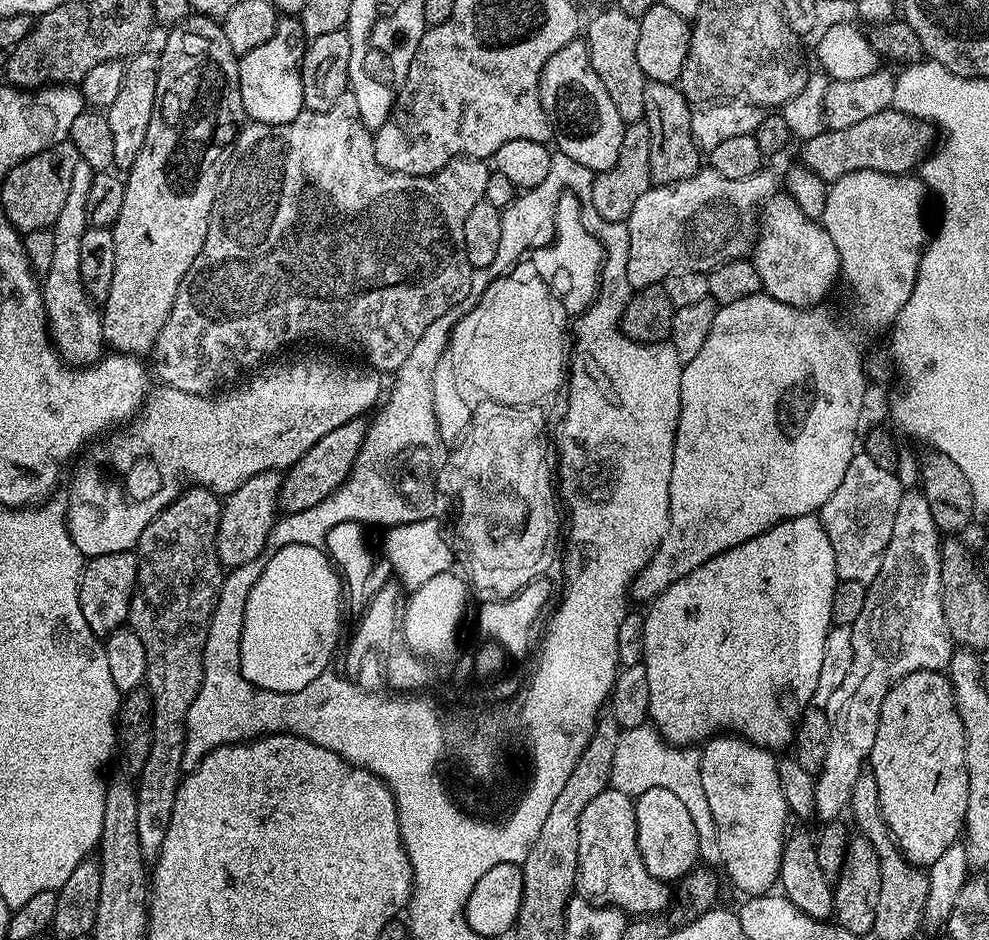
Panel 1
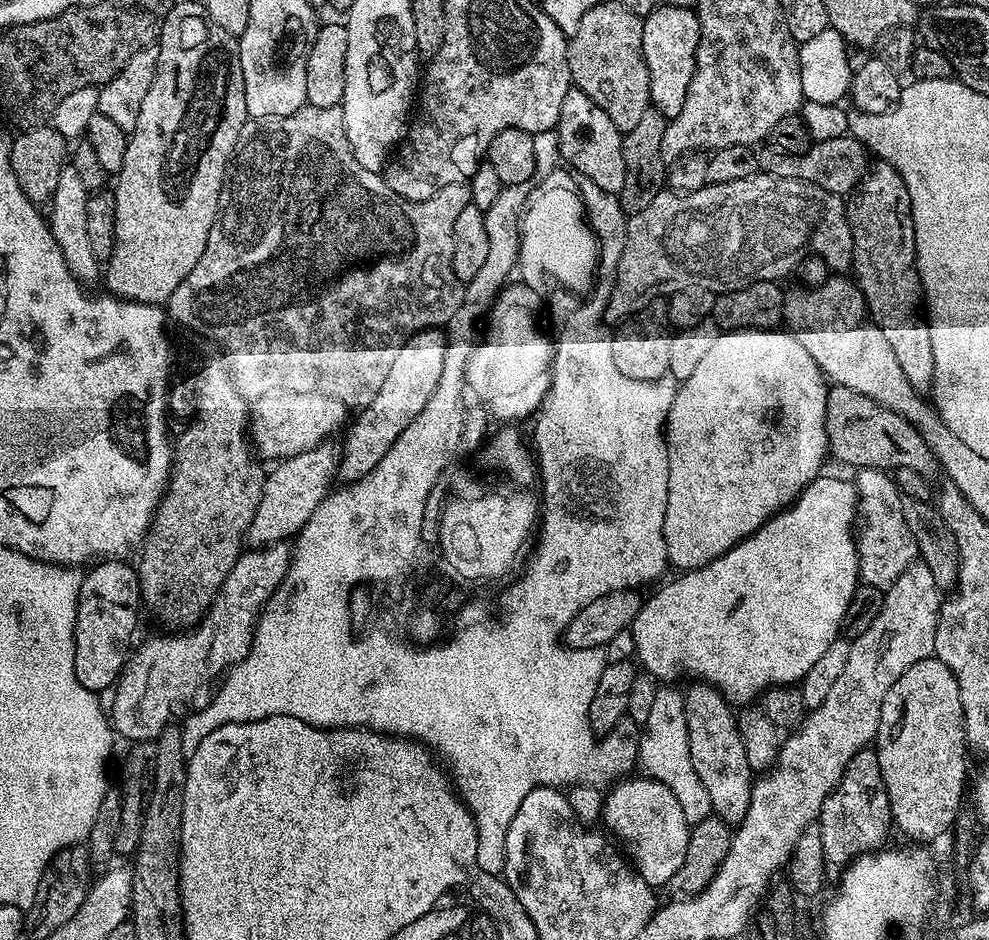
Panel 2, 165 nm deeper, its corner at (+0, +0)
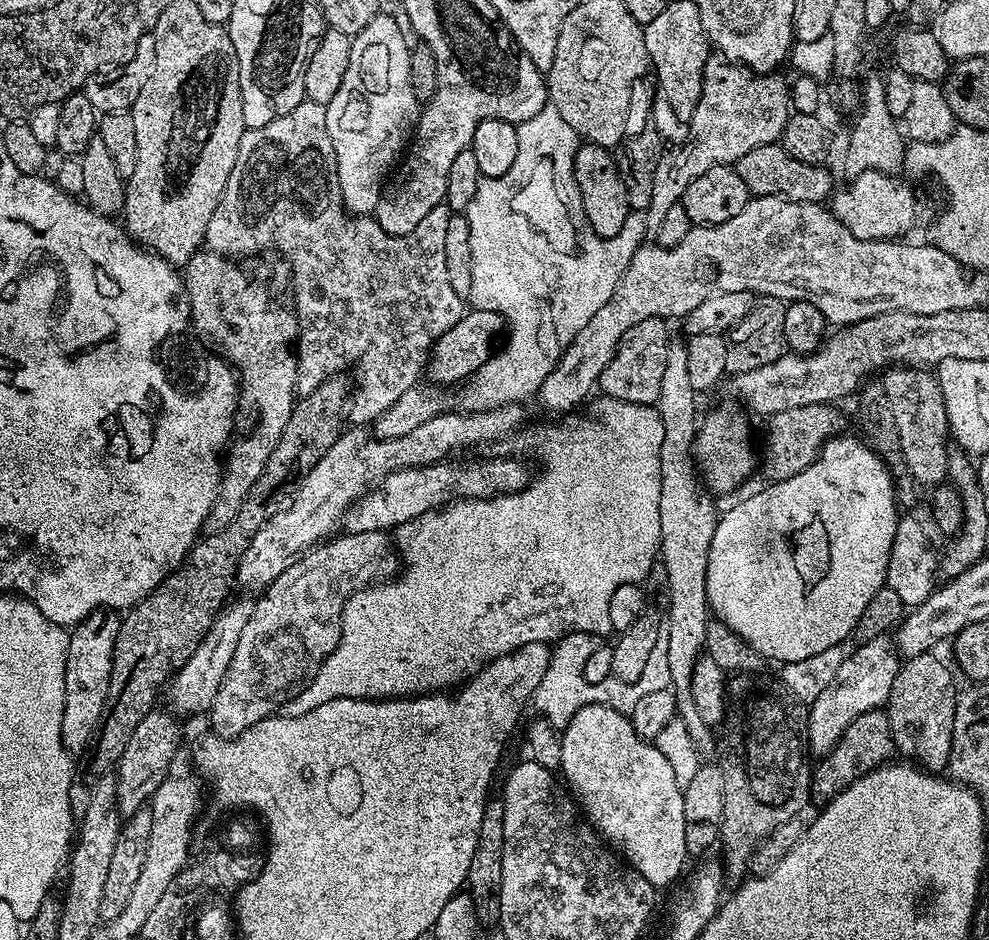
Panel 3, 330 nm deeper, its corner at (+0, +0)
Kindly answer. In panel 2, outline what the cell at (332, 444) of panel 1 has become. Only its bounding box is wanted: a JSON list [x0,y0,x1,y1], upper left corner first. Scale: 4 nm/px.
[338,328,450,485]

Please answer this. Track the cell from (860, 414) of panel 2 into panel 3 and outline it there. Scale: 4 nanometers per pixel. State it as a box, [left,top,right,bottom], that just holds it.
[758,403,847,482]

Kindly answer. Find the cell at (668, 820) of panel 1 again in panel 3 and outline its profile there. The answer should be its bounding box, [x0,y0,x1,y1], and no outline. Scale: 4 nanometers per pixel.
[559,704,690,890]

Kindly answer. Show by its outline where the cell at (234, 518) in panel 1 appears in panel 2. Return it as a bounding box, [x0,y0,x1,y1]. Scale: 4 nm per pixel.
[247,442,341,546]

